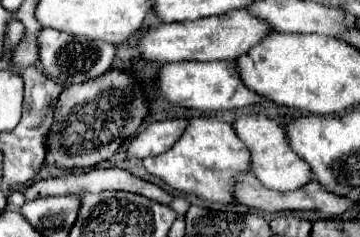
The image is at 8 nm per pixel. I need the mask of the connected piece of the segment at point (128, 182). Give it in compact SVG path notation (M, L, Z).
M91 168L87 172L71 172L71 174L61 174L61 176L49 176L49 178L43 178L39 182L33 182L31 186L25 186L25 198L27 200L35 200L35 198L43 198L43 196L65 196L65 194L95 194L95 192L105 192L105 190L123 190L123 192L133 192L133 194L141 194L149 200L155 200L159 204L169 204L173 200L173 196L169 192L165 192L163 188L151 184L151 182L145 182L145 180L139 180L135 178L133 174L121 170L121 168Z

